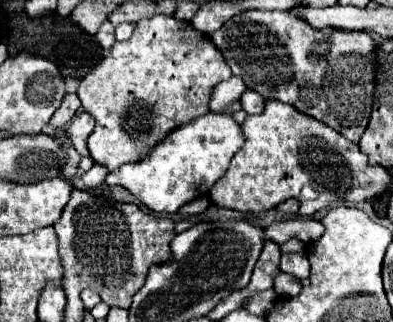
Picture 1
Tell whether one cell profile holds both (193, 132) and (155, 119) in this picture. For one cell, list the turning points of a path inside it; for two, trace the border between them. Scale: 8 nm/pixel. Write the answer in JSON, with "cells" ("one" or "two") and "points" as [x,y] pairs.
{"cells":"two","points":[[147,158],[148,155],[151,155],[154,147],[157,147],[158,143],[164,141],[174,129],[183,127],[209,112]]}

